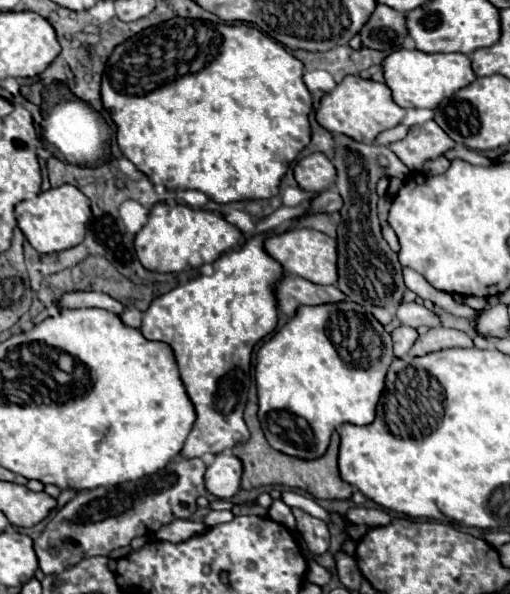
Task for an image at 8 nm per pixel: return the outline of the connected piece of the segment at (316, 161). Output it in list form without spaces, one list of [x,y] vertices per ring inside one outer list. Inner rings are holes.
[[[311,154],[297,162],[295,180],[305,192],[323,192],[335,184],[335,166],[325,154]]]

